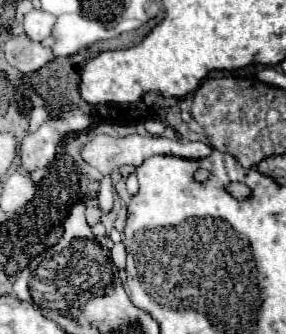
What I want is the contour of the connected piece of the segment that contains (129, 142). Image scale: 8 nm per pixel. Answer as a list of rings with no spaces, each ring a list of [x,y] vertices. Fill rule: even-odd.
[[[100,134],[100,136],[92,138],[90,144],[86,144],[82,148],[82,158],[88,164],[96,166],[102,174],[108,172],[108,168],[110,168],[110,174],[112,174],[120,166],[138,168],[146,158],[158,156],[158,154],[200,160],[200,158],[206,158],[210,152],[212,152],[212,148],[208,144],[204,144],[204,142],[184,142],[184,140],[170,140],[170,138],[162,138],[162,136],[138,136],[138,134],[130,134],[130,136],[124,136],[124,138],[112,138],[112,136]]]

